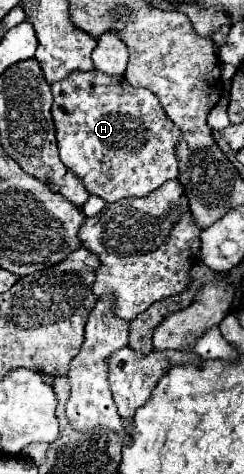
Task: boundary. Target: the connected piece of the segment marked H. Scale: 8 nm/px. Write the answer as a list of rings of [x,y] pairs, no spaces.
[[[94,69],[90,73],[72,73],[66,81],[54,83],[52,95],[52,117],[58,149],[62,153],[60,159],[84,183],[90,195],[98,195],[108,203],[124,197],[144,197],[168,179],[178,177],[178,159],[174,149],[182,135],[174,123],[166,121],[158,99],[148,89],[136,89],[124,77],[110,77]]]

